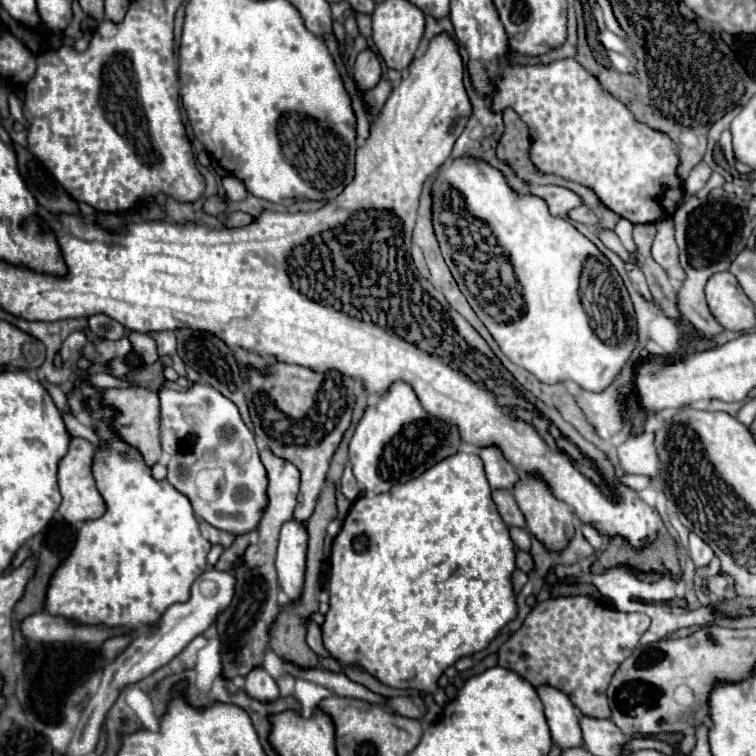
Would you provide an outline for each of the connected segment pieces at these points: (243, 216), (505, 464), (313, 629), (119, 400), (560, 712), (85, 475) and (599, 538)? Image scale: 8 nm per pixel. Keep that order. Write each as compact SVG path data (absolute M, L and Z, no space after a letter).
M232 212L228 214L228 218L222 222L224 228L240 228L240 226L246 226L246 224L252 224L256 218L246 214L246 212Z
M484 446L478 448L478 456L484 462L484 470L490 486L512 490L514 482L518 480L518 472L516 466L504 458L502 450L498 446Z
M308 620L308 634L306 634L308 646L318 654L318 656L328 656L328 652L322 646L322 632L320 626L314 620Z
M130 386L130 388L120 388L120 390L110 388L110 390L104 390L104 402L118 410L112 426L120 434L120 438L124 442L132 444L134 448L138 448L138 452L144 456L148 466L154 466L162 454L160 438L158 438L158 428L160 428L158 394L148 388L140 388L140 386Z
M548 684L538 686L536 692L544 704L544 714L546 714L554 744L558 744L562 750L582 746L578 714L570 698L562 690Z
M72 438L66 456L58 464L58 488L60 488L60 494L62 494L62 504L60 504L58 512L70 524L94 520L94 518L100 518L104 514L104 500L96 492L96 484L94 484L92 470L90 470L92 456L94 456L94 446L88 440Z
M582 524L582 534L584 534L584 538L598 550L598 548L602 548L602 542L604 542L604 536L592 526L592 524Z

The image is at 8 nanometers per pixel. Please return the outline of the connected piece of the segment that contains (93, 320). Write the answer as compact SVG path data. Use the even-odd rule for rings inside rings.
M94 314L88 318L88 328L94 336L102 336L102 338L110 338L110 340L118 340L124 336L124 326L116 320L112 320L106 314Z

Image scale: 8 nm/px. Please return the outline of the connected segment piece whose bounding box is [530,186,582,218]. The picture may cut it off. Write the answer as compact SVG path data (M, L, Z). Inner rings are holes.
M532 186L530 194L536 194L542 200L546 200L550 214L560 216L560 218L566 218L566 214L572 208L582 206L582 198L576 192L562 186Z

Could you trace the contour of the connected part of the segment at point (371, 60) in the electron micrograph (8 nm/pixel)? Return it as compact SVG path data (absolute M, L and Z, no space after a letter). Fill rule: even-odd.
M370 48L362 50L354 64L354 78L356 78L358 88L366 92L380 80L380 74L382 74L382 68L380 68L378 56Z

